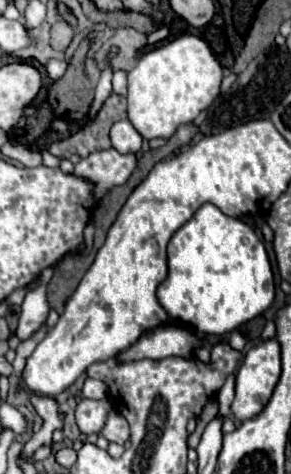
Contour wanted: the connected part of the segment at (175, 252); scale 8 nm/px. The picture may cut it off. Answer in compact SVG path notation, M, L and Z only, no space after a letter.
M205 203L195 213L195 217L191 217L173 235L167 253L169 253L169 275L159 285L157 299L173 319L181 319L183 323L193 325L201 333L227 335L239 325L261 315L275 299L275 283L265 245L259 241L259 237L247 223L223 215L211 203Z

